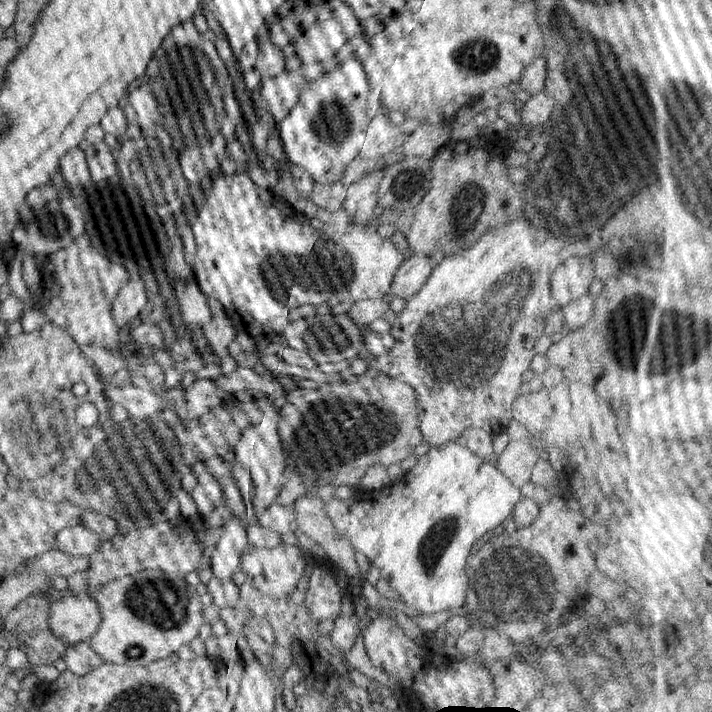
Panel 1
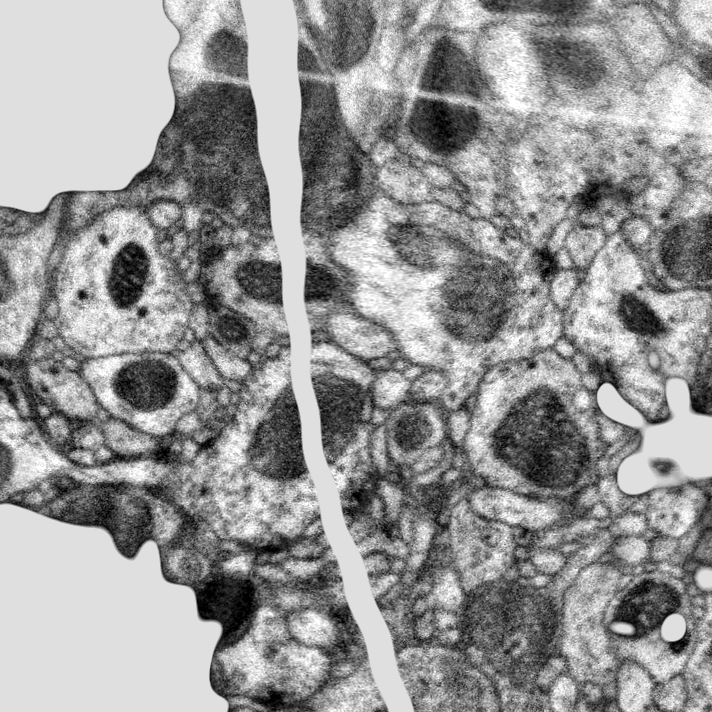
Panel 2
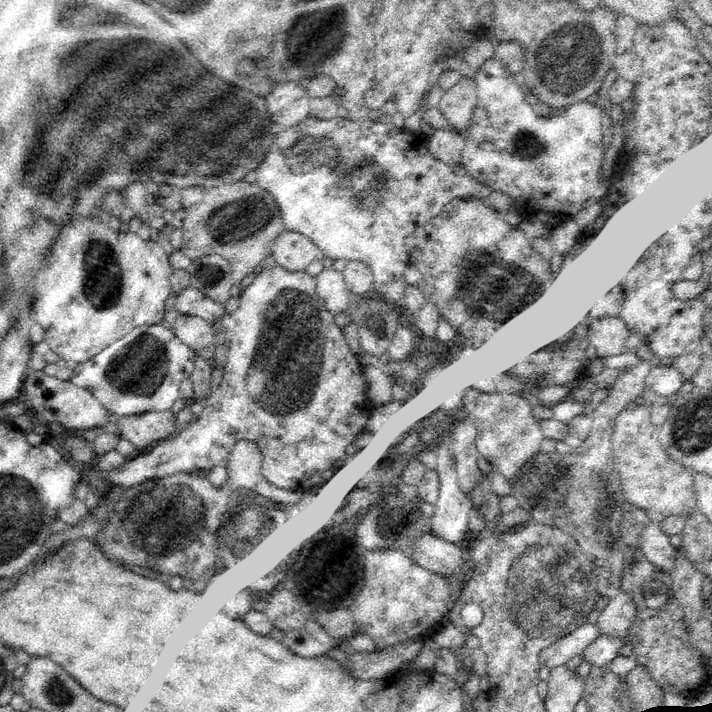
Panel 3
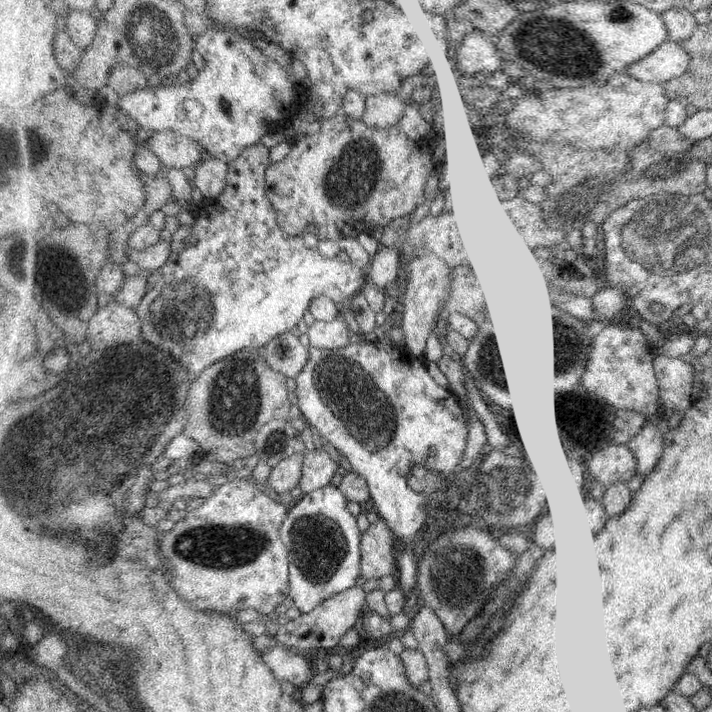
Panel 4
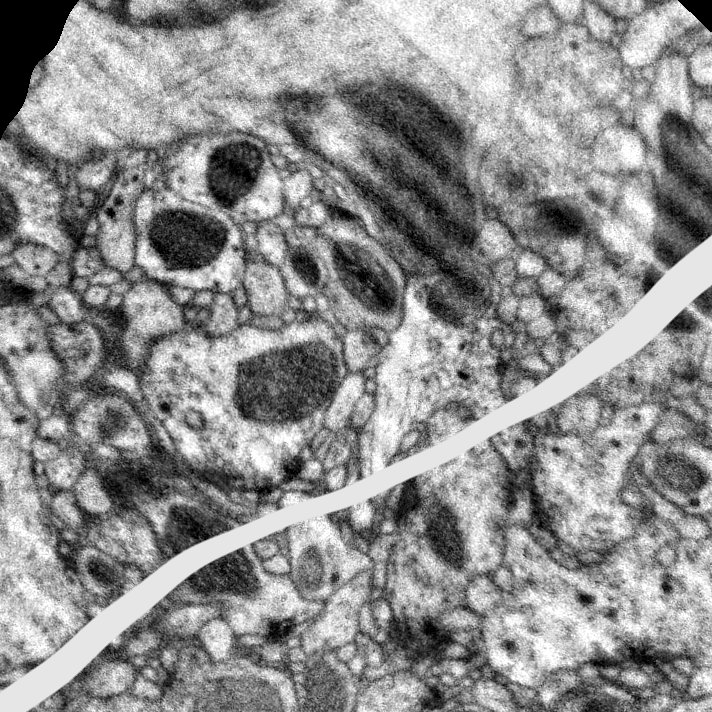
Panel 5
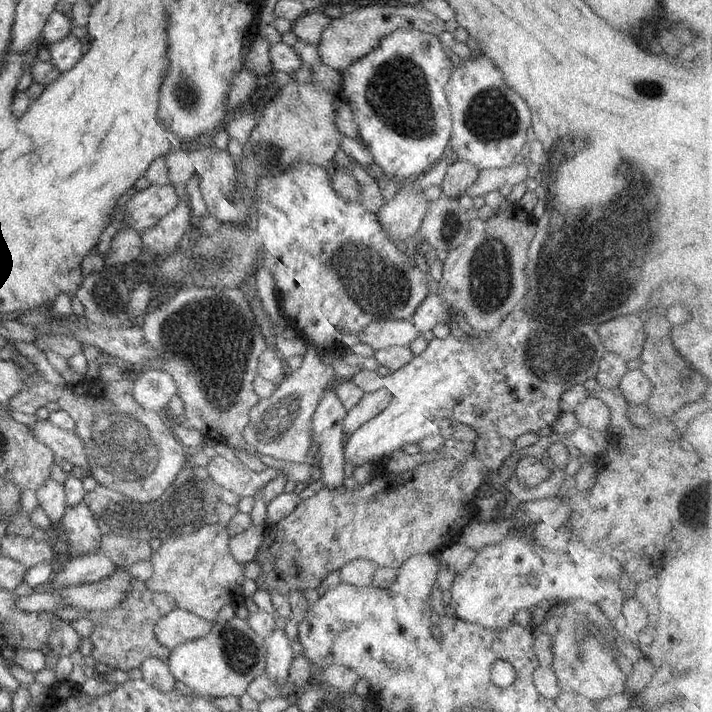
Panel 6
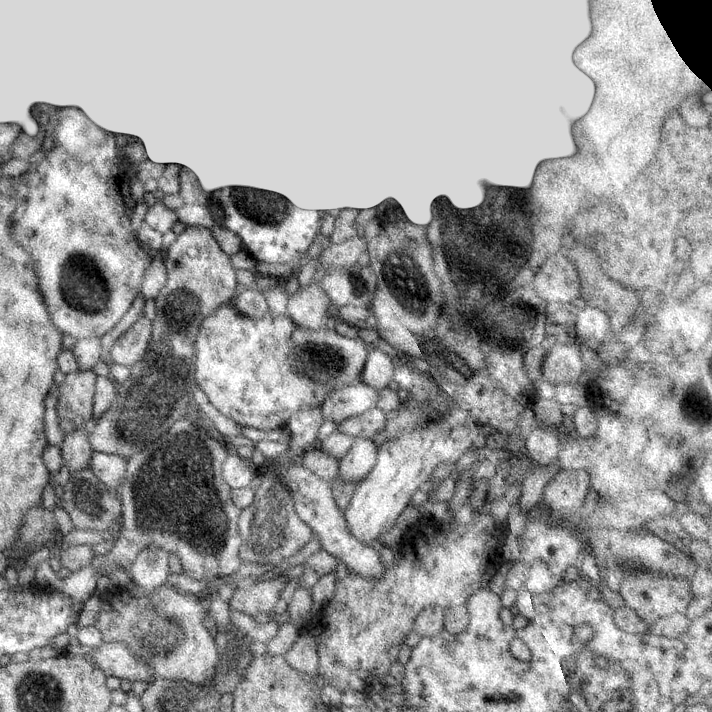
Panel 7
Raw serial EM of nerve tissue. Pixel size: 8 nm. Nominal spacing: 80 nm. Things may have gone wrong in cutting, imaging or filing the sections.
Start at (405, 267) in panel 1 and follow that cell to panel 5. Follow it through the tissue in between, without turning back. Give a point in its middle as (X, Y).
(359, 348)

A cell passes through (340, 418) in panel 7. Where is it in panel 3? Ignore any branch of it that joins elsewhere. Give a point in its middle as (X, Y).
(330, 287)

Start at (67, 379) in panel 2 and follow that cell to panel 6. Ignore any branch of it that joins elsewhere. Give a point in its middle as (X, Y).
(357, 33)

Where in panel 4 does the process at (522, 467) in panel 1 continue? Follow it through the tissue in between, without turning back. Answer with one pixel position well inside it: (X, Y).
(174, 151)

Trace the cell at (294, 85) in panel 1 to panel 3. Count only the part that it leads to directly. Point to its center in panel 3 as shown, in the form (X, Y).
(142, 429)

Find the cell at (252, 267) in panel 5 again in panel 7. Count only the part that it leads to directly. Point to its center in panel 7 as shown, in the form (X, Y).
(308, 308)

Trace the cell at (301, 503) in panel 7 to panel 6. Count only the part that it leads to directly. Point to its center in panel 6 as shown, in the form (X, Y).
(327, 427)

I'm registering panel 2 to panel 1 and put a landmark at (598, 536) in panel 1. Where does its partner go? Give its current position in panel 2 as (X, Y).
(671, 167)

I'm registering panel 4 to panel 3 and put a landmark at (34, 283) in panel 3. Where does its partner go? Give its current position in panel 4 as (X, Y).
(183, 610)

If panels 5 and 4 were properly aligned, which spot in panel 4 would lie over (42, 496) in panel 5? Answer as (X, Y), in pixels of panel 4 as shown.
(656, 458)

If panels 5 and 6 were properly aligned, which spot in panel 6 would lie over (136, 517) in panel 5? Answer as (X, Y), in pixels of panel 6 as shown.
(178, 283)

